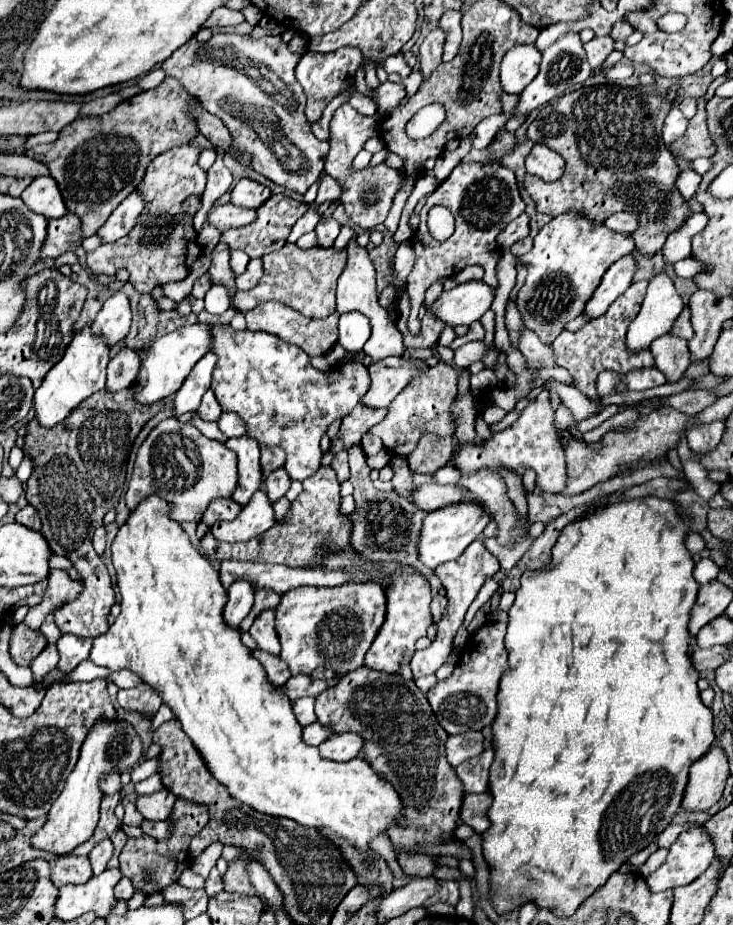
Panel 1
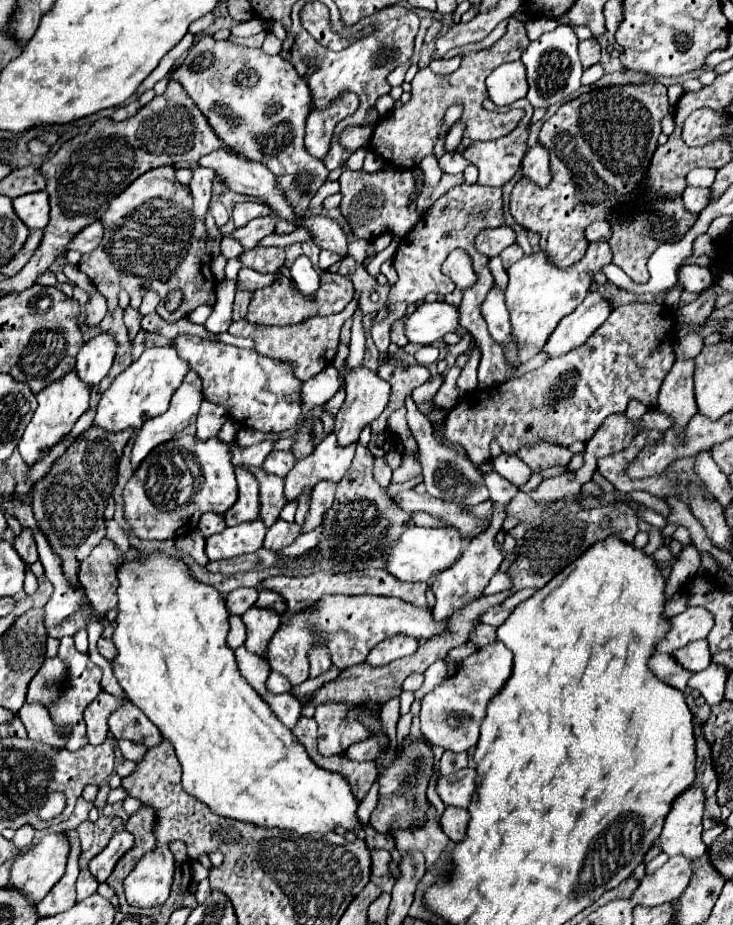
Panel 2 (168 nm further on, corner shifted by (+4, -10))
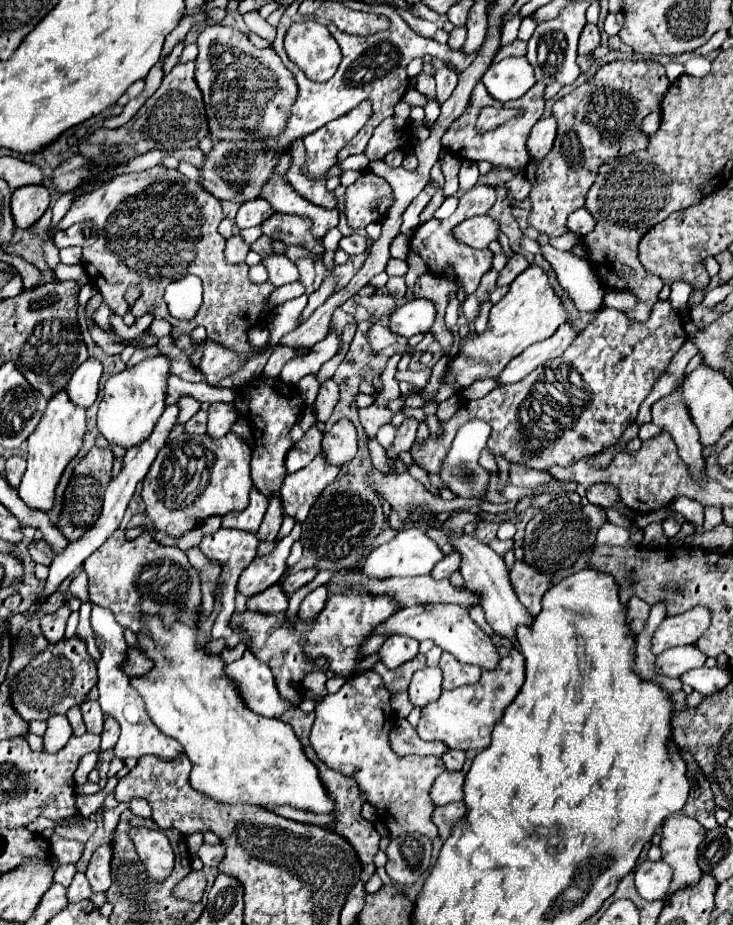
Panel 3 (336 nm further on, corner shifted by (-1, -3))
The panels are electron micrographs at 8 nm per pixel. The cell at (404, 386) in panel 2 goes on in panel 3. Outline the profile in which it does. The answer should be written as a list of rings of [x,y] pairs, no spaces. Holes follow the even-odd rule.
[[[398,354],[388,360],[388,366],[386,366],[384,374],[380,376],[382,382],[384,382],[384,390],[382,390],[380,394],[376,394],[376,404],[378,404],[378,406],[386,406],[388,400],[394,400],[394,398],[400,396],[398,380],[394,378],[394,374],[396,374],[396,370],[398,370],[396,366],[398,366]]]

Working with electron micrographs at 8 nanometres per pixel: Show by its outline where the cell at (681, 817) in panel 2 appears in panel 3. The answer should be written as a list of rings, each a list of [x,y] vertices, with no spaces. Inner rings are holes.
[[[686,814],[670,816],[662,826],[662,862],[670,864],[674,872],[674,880],[670,884],[670,892],[686,886],[694,886],[700,880],[698,868],[698,846],[704,840],[704,828]]]

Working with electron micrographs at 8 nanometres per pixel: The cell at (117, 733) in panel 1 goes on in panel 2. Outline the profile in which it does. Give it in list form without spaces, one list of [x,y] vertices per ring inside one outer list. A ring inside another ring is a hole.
[[[67,831],[45,835],[41,841],[37,841],[33,847],[29,847],[25,853],[21,853],[17,857],[17,861],[13,863],[13,869],[11,869],[9,885],[23,891],[29,897],[29,901],[39,903],[49,893],[49,889],[63,877],[67,859],[69,859],[69,851],[71,851],[71,843],[69,843]]]

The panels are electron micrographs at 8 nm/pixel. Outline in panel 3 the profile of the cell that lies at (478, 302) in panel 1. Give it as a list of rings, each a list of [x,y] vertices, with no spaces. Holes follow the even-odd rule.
[[[416,298],[390,314],[388,330],[392,334],[410,338],[414,334],[428,332],[432,324],[434,324],[434,302],[426,298]]]

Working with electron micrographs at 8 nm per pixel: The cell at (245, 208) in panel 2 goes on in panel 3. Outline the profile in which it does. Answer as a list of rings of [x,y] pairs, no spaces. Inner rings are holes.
[[[258,198],[258,200],[250,200],[250,202],[244,202],[234,218],[236,226],[242,230],[242,228],[252,228],[252,226],[260,226],[264,220],[268,220],[270,216],[274,214],[272,206],[268,200],[264,198]]]

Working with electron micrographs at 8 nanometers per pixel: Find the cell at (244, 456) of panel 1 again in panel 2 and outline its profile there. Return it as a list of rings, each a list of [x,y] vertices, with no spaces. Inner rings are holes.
[[[241,465],[235,467],[235,475],[239,483],[239,497],[237,503],[225,513],[225,521],[229,527],[259,517],[259,485],[255,475]]]

